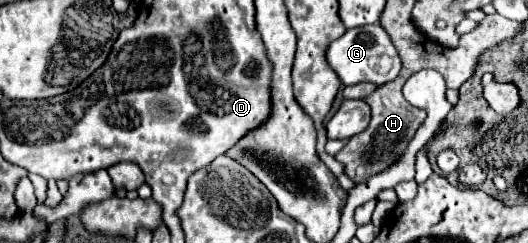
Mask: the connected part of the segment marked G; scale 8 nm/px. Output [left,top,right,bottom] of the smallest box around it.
[326,23,402,85]

